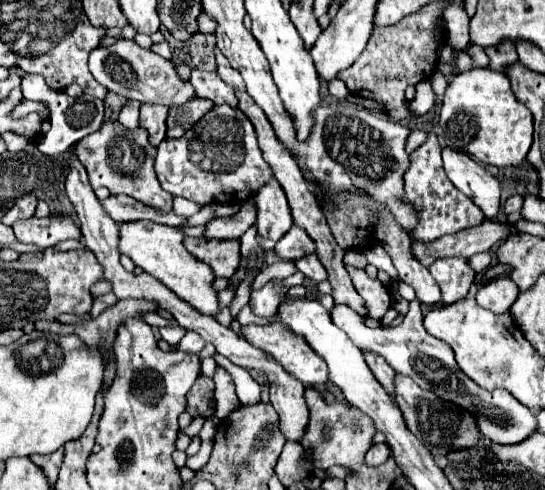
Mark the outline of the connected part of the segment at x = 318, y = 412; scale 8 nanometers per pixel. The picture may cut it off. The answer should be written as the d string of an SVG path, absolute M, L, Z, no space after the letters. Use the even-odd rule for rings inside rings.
M307 389L305 391L305 399L307 399L307 407L309 407L309 425L307 431L303 435L301 445L305 449L313 449L315 453L315 465L321 469L327 469L331 465L345 465L349 467L349 459L363 459L365 451L372 446L372 438L377 430L372 420L363 415L359 409L353 409L353 405L349 403L327 403L317 389ZM366 439L366 441L363 441Z

